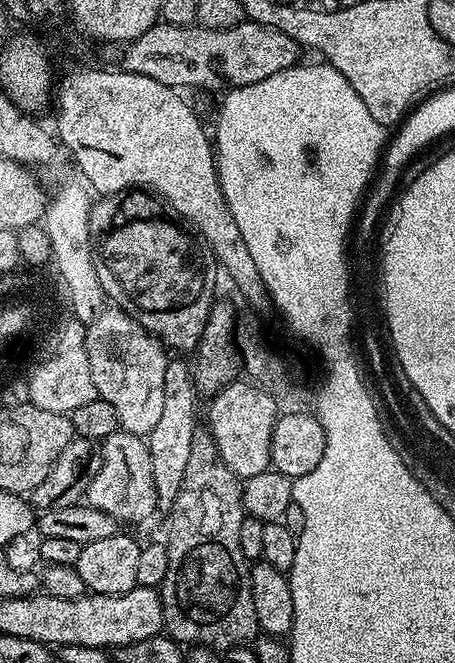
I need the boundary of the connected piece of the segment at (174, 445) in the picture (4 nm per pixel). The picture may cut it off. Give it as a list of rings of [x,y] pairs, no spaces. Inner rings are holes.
[[[175,358],[169,359],[166,382],[162,386],[162,414],[158,417],[154,430],[146,437],[150,450],[150,467],[154,470],[156,503],[164,510],[171,509],[174,498],[178,498],[182,478],[186,478],[190,446],[194,442],[194,434],[198,431],[196,400],[198,401],[198,393],[192,383],[189,365]]]

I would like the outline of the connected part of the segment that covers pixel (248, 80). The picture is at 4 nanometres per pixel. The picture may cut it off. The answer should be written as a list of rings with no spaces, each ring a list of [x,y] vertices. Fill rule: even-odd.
[[[158,22],[146,34],[131,41],[123,52],[123,71],[149,76],[168,88],[231,90],[262,82],[262,78],[270,78],[284,68],[297,67],[301,63],[302,45],[278,30],[251,22],[221,32],[199,26],[183,28]]]

